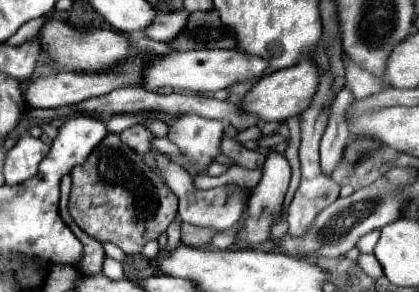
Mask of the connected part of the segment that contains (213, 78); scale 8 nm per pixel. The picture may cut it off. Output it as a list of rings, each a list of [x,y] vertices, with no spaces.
[[[197,49],[197,51],[175,51],[171,55],[167,55],[165,59],[155,59],[143,77],[143,87],[149,91],[155,91],[159,87],[173,87],[173,89],[189,89],[189,91],[219,91],[219,89],[227,89],[235,83],[243,83],[243,81],[251,81],[251,79],[259,79],[265,69],[269,67],[269,63],[263,57],[257,55],[247,55],[245,51],[239,49],[219,49],[219,51],[211,51],[211,49]]]

